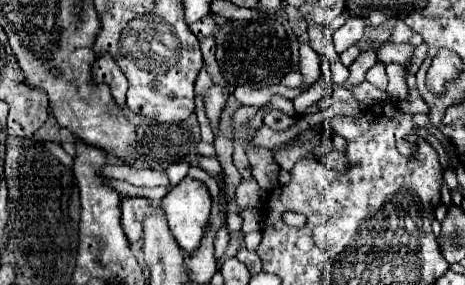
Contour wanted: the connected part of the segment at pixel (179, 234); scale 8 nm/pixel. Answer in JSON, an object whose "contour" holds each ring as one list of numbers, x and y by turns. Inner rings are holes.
{"contour":[[184,177,162,197,160,209,166,215,170,233,184,251,192,253,200,245,208,225,210,207,212,199,206,185,192,177]]}

